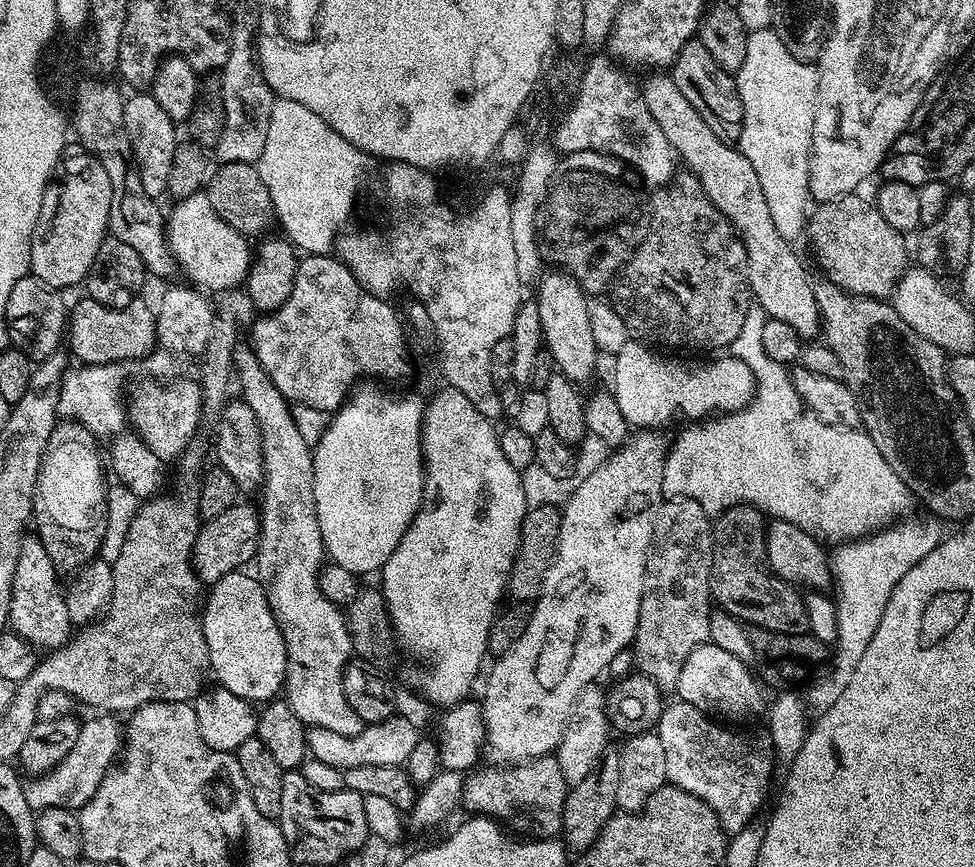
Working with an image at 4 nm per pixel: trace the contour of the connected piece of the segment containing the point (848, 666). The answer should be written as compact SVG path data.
M901 519L899 522L893 523L891 526L873 535L865 536L851 542L841 543L837 547L840 549L836 553L834 551L831 553L830 567L834 589L836 588L837 592L835 592L835 595L838 597L835 601L836 617L838 618L838 638L834 645L834 660L836 656L836 665L833 666L832 673L829 676L818 677L809 686L808 692L806 691L806 704L811 711L813 708L813 713L828 712L830 706L834 706L834 702L838 702L838 698L846 691L846 685L854 675L854 670L858 666L858 662L862 662L862 654L866 654L866 646L870 646L870 638L874 638L874 630L878 630L878 622L882 622L882 612L886 610L886 602L890 598L894 586L898 586L898 582L902 582L904 575L908 571L914 570L914 566L918 566L918 562L922 562L922 558L926 558L926 554L930 554L930 550L937 548L942 537L945 535L945 525L939 519L908 519Z

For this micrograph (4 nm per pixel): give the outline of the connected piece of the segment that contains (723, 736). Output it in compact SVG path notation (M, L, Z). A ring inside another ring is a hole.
M679 698L665 703L664 713L654 729L666 749L668 783L702 798L718 814L725 833L735 834L751 825L772 784L774 753L767 739L755 740L740 732L731 732L723 723Z

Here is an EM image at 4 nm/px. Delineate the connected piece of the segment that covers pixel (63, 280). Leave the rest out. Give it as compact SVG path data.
M77 151L77 156L65 155L63 167L68 167L68 173L55 182L49 183L42 198L42 210L32 235L30 246L30 272L38 277L49 288L65 290L75 284L83 285L90 274L90 266L94 266L94 258L98 254L98 246L102 246L104 237L109 235L108 219L110 218L110 174L87 152Z

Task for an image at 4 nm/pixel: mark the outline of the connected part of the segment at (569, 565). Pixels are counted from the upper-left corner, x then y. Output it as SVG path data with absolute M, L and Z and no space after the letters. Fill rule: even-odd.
M640 430L629 435L562 504L556 557L552 559L540 597L534 602L530 626L526 626L526 634L514 642L507 654L499 657L492 669L487 669L482 707L486 756L493 765L522 764L555 753L578 694L582 694L587 684L599 681L604 667L635 641L654 522L665 499L662 474L670 440L664 434L660 430Z

